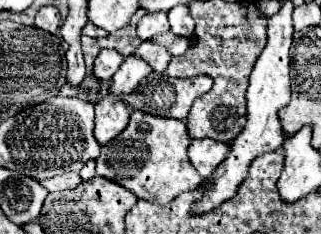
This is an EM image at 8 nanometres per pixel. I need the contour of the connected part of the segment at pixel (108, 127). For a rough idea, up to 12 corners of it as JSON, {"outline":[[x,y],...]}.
{"outline":[[123,101],[95,103],[95,139],[115,139],[129,121]]}

